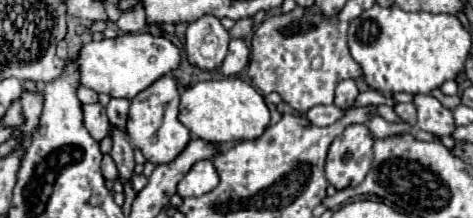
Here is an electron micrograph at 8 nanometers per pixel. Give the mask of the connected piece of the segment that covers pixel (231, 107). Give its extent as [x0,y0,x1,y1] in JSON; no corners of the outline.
[180,78,270,142]

